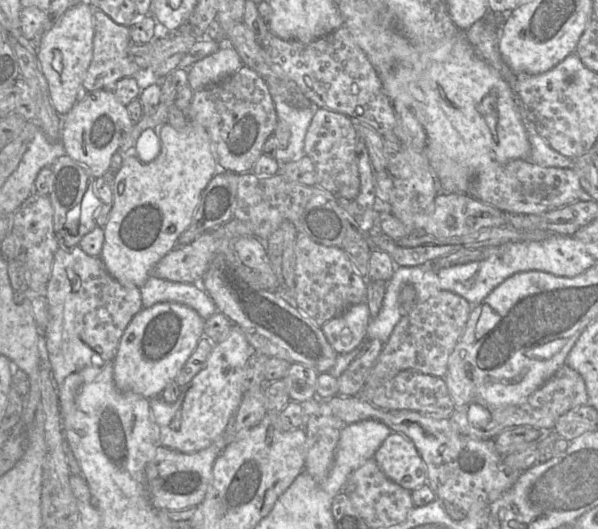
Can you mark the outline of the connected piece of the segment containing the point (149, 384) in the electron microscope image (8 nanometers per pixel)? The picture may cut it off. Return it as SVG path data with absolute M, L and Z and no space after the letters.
M160 302L142 308L124 330L113 360L117 389L151 399L159 396L175 378L204 337L205 320L191 307L176 302Z

